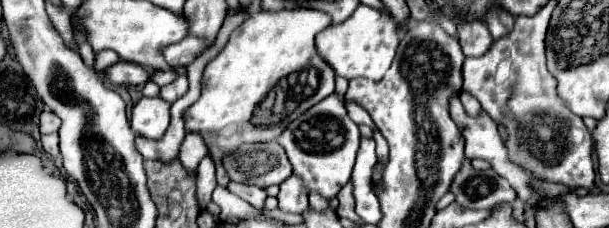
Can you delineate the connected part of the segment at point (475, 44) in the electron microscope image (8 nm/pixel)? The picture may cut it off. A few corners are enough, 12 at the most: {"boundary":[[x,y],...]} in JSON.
{"boundary":[[482,21],[458,25],[466,57],[482,57],[494,43]]}

